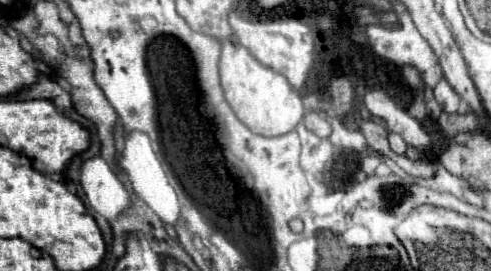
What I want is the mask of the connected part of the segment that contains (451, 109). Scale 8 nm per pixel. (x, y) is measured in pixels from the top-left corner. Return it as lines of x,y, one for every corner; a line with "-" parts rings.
441,79
439,85
435,87
435,101
449,115
457,113
457,109
459,109
459,95
453,91
453,87
445,79

